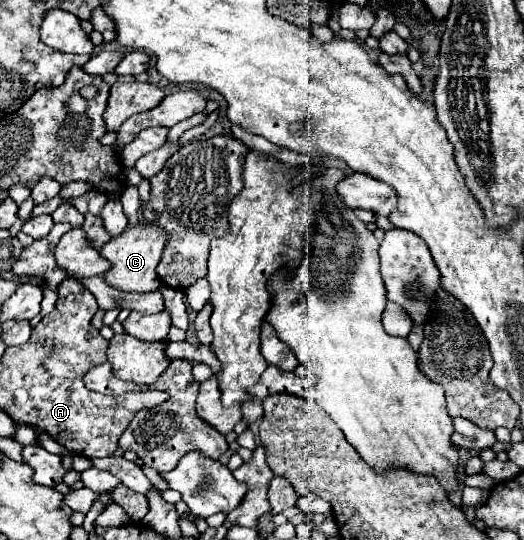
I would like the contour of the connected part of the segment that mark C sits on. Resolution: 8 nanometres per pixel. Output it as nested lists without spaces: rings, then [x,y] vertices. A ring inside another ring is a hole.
[[[136,225],[136,227],[126,227],[122,237],[114,237],[108,241],[100,255],[110,261],[110,269],[104,273],[104,279],[110,287],[122,289],[122,291],[136,291],[136,293],[146,293],[146,291],[156,291],[160,287],[160,279],[156,273],[156,265],[162,257],[162,249],[168,241],[168,235],[164,229],[156,225]]]

